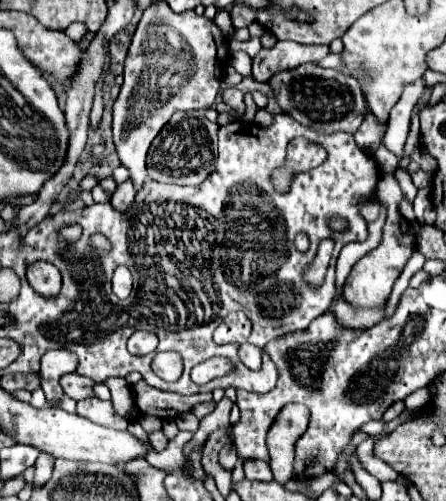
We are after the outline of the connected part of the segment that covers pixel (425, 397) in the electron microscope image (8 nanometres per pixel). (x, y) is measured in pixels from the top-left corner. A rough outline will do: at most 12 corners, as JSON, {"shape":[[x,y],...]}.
{"shape":[[424,387],[404,399],[409,410],[419,409],[430,400],[429,387]]}

